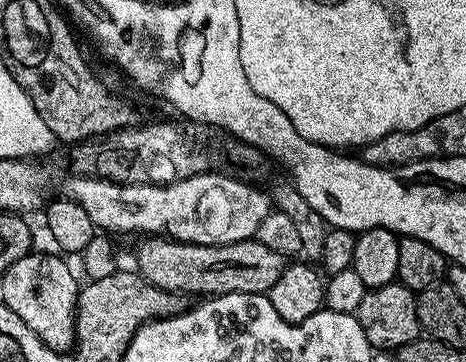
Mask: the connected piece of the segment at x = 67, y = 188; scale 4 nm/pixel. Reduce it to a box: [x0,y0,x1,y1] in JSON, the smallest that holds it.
[60,172,271,246]

